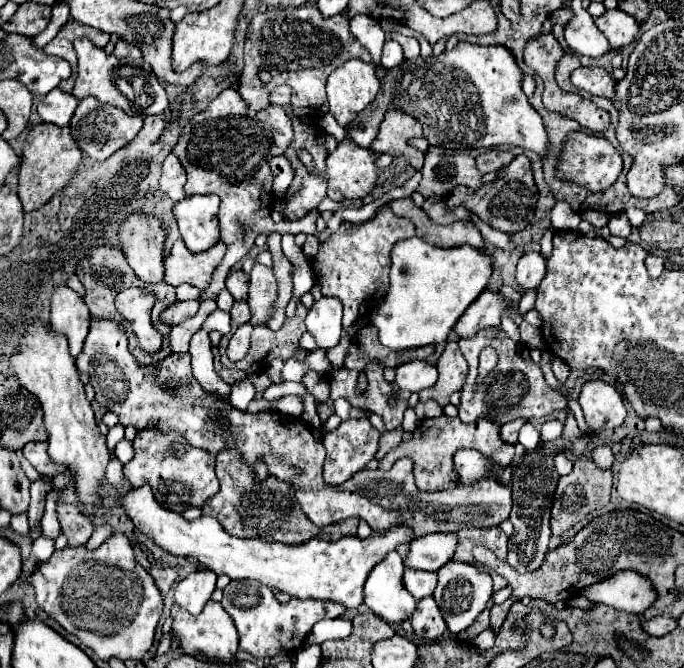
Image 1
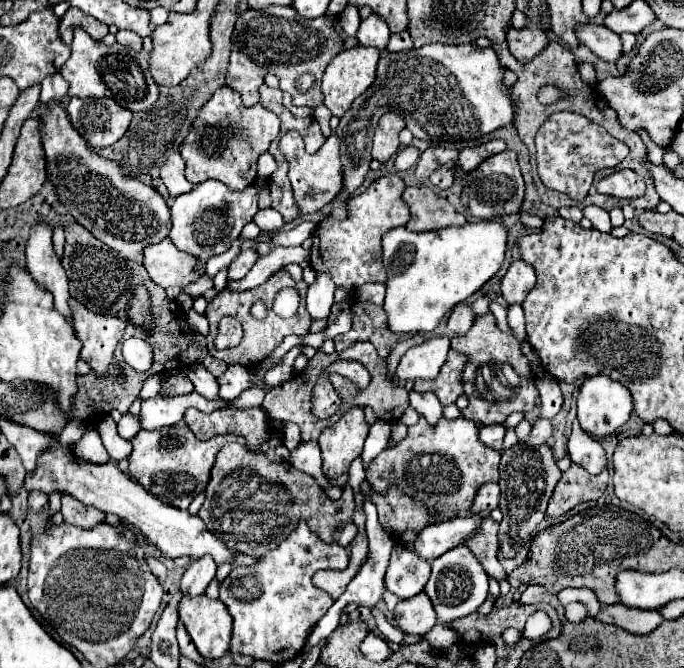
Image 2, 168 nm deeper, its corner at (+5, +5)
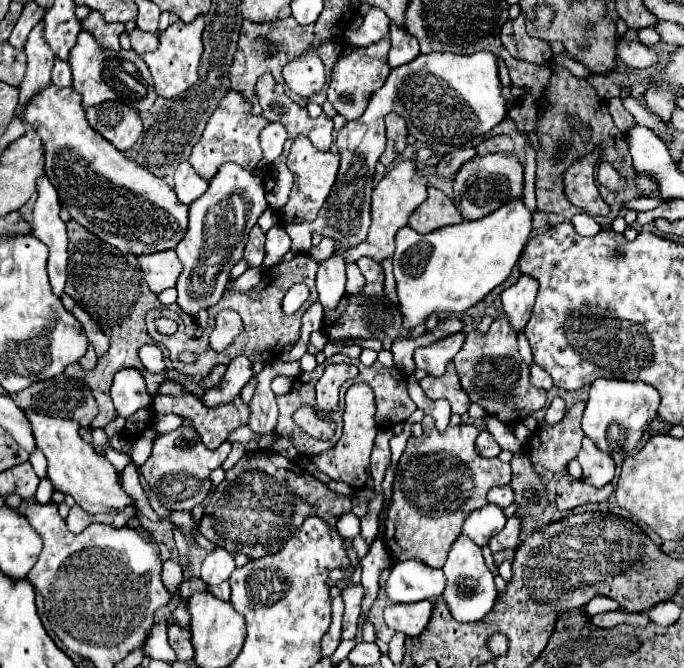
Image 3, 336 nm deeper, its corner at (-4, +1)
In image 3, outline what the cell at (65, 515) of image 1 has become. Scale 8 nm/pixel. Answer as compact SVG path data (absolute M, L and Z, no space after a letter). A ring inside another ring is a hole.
M73 505L69 515L67 515L67 525L73 533L81 533L91 523L107 523L107 517L109 515L89 515L79 505Z

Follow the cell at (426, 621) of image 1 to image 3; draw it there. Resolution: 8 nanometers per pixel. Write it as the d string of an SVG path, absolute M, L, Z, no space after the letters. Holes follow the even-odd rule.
M417 601L413 605L389 605L385 609L385 623L399 631L405 633L407 637L419 637L433 615L433 601Z

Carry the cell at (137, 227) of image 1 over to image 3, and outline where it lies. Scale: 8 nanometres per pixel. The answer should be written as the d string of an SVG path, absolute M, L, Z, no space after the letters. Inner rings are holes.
M49 85L45 93L33 97L33 101L29 101L29 105L25 107L25 123L29 123L39 133L45 149L45 173L57 189L61 205L71 213L75 221L79 221L101 241L117 247L121 253L143 255L177 247L187 231L189 207L177 199L175 191L165 181L143 169L139 163L127 159L121 151L117 151L89 127L79 93L75 93L73 89L59 89L55 85Z

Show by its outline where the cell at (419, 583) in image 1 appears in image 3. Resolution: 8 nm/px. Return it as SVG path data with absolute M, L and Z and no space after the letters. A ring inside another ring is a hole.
M401 561L391 567L387 579L387 597L393 603L415 603L423 599L435 601L445 589L445 577L441 569L434 569L417 561Z

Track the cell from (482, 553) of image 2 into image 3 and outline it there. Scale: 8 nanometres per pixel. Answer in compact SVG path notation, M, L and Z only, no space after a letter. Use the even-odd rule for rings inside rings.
M511 517L511 519L507 519L507 525L505 525L505 529L501 531L501 533L497 533L491 541L489 541L489 549L493 551L493 553L497 553L497 551L503 551L503 549L507 549L507 547L517 547L519 545L519 521L517 521L517 517Z

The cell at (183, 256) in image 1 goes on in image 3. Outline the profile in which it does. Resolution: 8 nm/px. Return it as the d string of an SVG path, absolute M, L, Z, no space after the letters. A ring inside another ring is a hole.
M175 249L139 255L139 265L143 269L145 281L153 293L161 293L169 287L177 285L177 279L183 271L183 265L175 253Z

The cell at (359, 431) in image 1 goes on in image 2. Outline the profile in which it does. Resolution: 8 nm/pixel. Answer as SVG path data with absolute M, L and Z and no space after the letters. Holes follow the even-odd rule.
M352 407L334 425L322 431L318 445L322 451L322 467L326 477L336 479L348 473L350 463L362 453L368 429L364 411L360 407Z

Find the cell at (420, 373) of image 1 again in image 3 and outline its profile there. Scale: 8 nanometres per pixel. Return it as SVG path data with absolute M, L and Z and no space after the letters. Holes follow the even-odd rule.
M455 333L455 335L451 335L447 339L441 339L441 341L429 345L429 347L417 349L415 355L413 355L417 369L423 369L423 371L427 371L433 377L441 377L445 373L447 363L461 349L463 339L465 339L463 333Z

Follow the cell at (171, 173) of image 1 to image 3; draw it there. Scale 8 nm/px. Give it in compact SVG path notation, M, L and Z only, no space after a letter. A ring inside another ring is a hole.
M187 161L175 169L175 193L181 203L191 205L195 199L199 199L207 191L207 185L209 183L201 179Z

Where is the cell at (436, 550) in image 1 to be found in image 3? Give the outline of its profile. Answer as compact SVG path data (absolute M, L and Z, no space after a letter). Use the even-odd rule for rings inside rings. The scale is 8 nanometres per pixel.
M485 505L473 511L461 529L461 535L475 541L479 547L485 547L491 537L495 537L505 527L503 509L497 505Z

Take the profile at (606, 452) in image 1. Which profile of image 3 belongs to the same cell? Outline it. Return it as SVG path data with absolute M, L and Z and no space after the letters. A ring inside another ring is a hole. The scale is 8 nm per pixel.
M583 437L583 447L577 455L577 461L583 467L583 479L589 481L589 485L603 487L615 477L615 463L611 455L597 449L597 445L589 437Z

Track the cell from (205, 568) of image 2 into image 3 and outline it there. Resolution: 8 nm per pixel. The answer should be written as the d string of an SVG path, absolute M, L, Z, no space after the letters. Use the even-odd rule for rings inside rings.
M217 547L215 551L211 551L205 557L205 561L201 565L201 581L207 585L219 585L231 577L233 569L235 569L233 555L227 553L225 549Z

